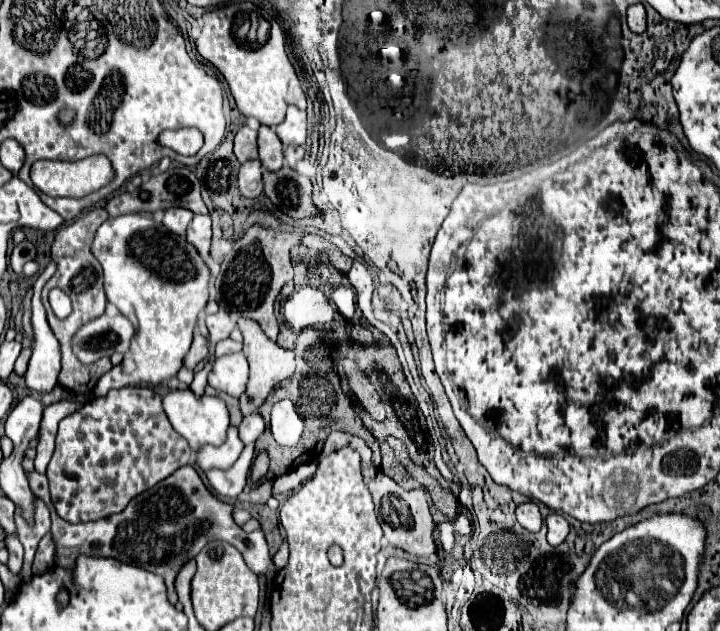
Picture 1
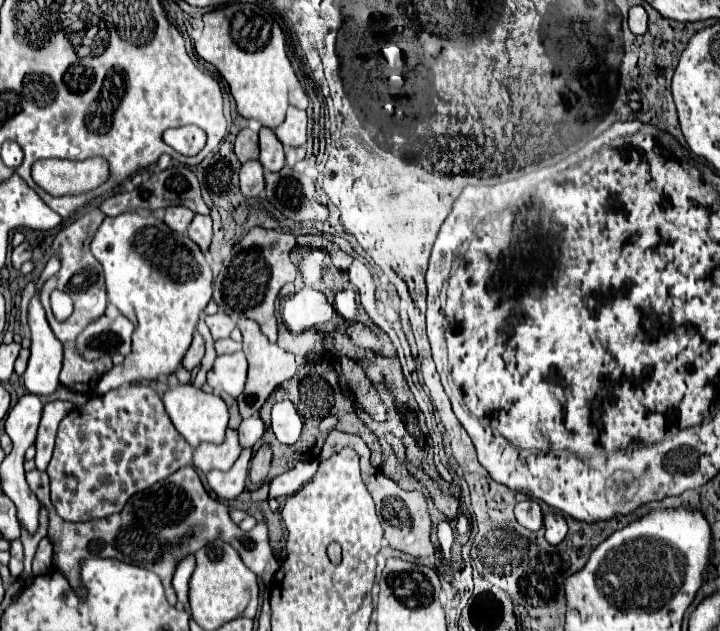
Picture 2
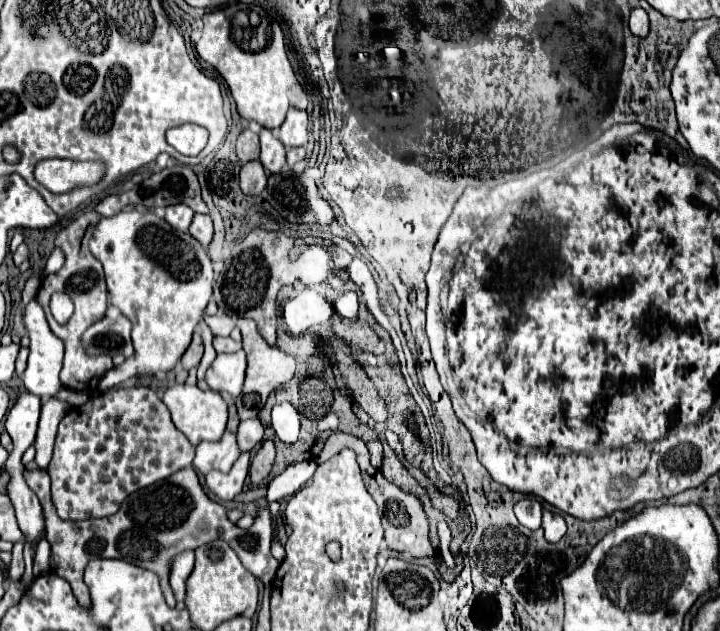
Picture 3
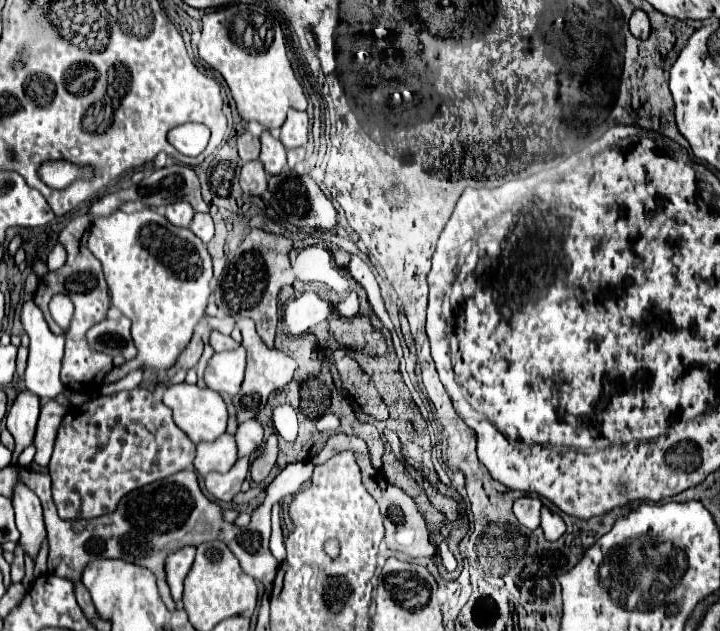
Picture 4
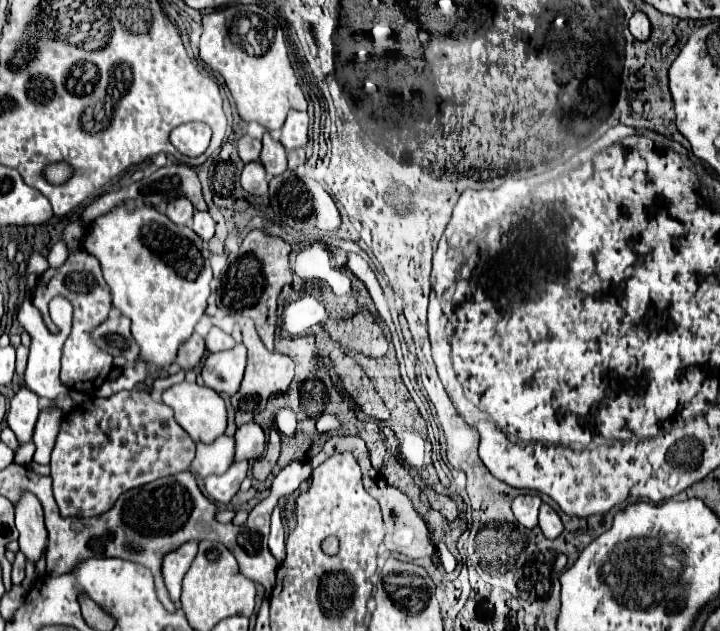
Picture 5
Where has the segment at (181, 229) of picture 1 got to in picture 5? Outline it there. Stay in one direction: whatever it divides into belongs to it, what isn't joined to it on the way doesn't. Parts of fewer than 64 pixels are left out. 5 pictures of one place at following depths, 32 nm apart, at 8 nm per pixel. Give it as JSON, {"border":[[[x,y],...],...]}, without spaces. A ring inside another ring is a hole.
{"border":[[[180,198],[180,200],[174,200],[168,204],[166,208],[166,216],[178,224],[178,226],[184,226],[184,224],[190,224],[192,222],[192,214],[194,214],[194,208],[188,200]]]}

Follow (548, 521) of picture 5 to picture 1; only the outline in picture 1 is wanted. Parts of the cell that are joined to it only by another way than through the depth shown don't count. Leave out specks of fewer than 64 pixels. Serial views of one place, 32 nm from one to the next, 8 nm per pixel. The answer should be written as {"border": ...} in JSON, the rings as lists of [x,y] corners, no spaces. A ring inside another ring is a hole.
{"border":[[[550,514],[546,518],[546,526],[548,526],[548,542],[552,546],[560,546],[566,540],[568,532],[570,532],[566,518],[560,516],[560,514]]]}

